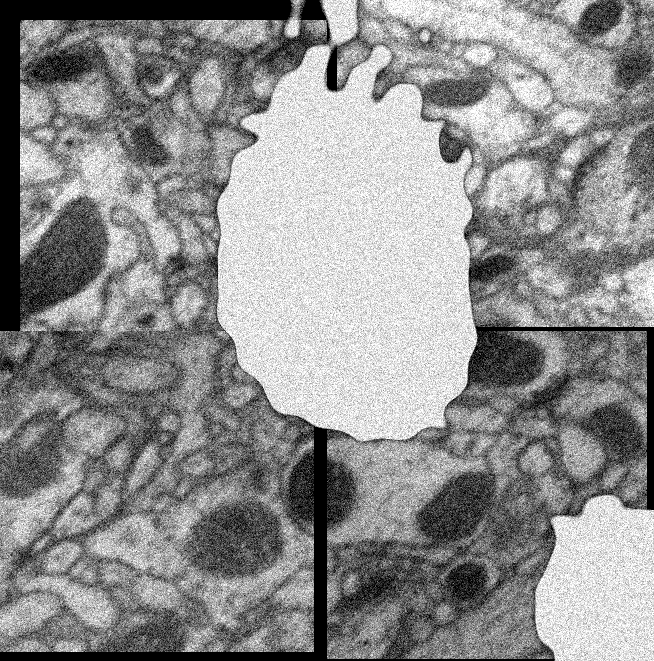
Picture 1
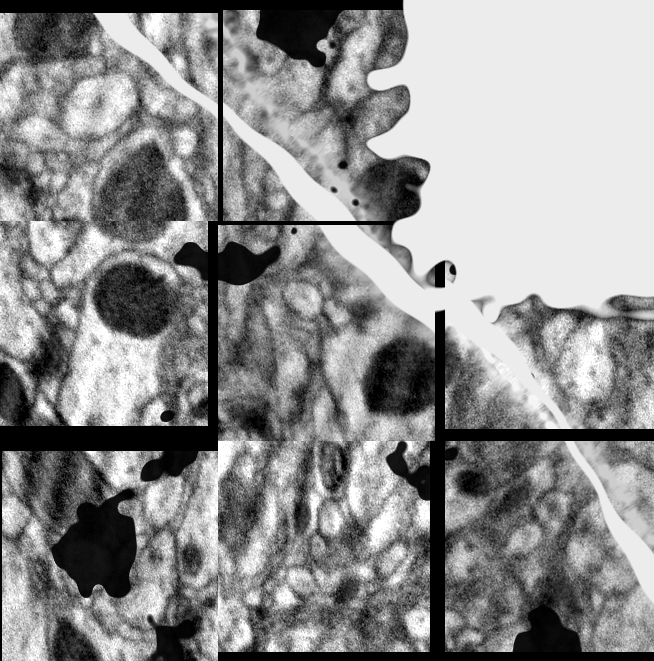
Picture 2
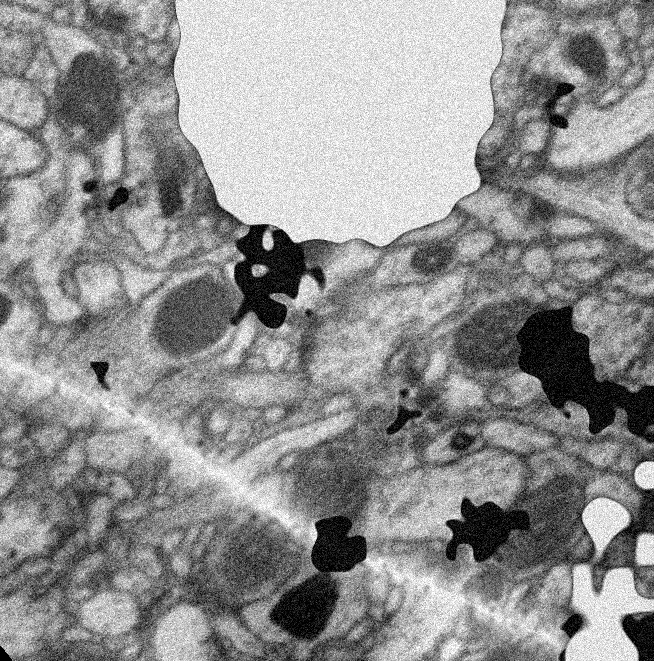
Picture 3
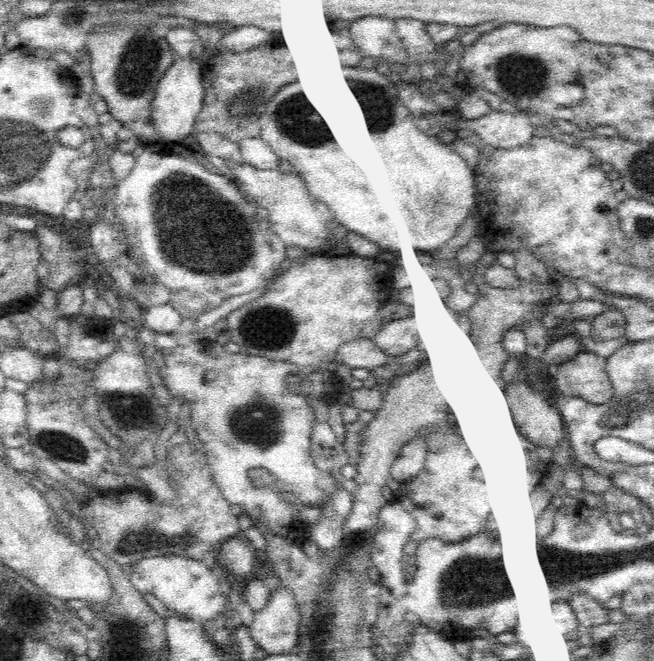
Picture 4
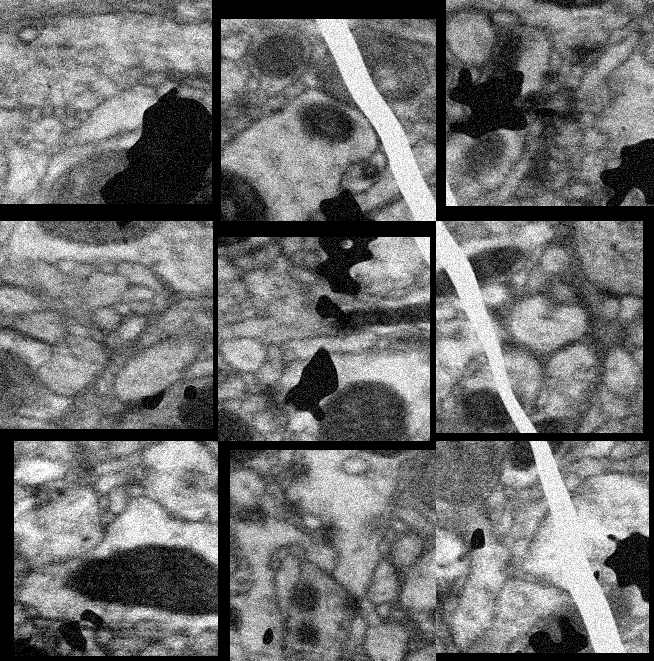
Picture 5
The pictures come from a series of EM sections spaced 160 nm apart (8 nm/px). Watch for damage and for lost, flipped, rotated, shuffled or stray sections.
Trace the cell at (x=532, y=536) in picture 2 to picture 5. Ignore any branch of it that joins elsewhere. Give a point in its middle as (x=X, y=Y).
(x=600, y=445)

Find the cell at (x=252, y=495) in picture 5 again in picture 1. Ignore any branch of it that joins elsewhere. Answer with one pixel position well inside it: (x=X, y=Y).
(x=186, y=304)

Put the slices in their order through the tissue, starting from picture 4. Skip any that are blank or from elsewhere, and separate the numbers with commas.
4, 1, 5, 2, 3

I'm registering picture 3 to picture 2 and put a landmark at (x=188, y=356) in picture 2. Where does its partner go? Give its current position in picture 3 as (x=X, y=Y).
(x=374, y=433)

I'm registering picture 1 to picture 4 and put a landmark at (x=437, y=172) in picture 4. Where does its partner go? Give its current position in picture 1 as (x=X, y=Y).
(x=334, y=514)

